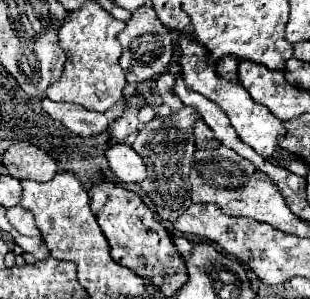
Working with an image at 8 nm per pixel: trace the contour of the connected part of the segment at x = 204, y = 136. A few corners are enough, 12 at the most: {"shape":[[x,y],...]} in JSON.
{"shape":[[197,120],[193,128],[197,148],[219,148],[209,126]]}

